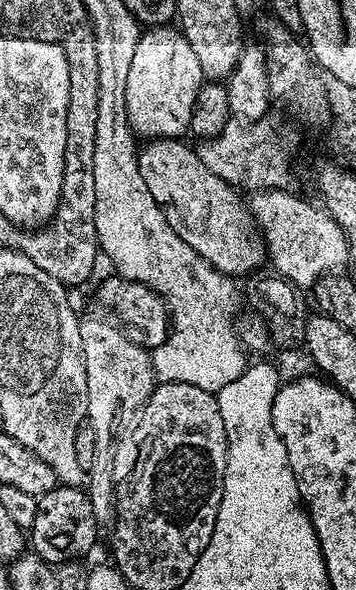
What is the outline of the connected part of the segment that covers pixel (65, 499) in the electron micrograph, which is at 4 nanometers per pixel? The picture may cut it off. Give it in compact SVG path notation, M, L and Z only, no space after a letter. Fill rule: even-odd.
M56 484L38 498L37 520L29 531L30 549L46 562L69 562L82 559L95 546L97 523L93 516L93 504L86 489Z

